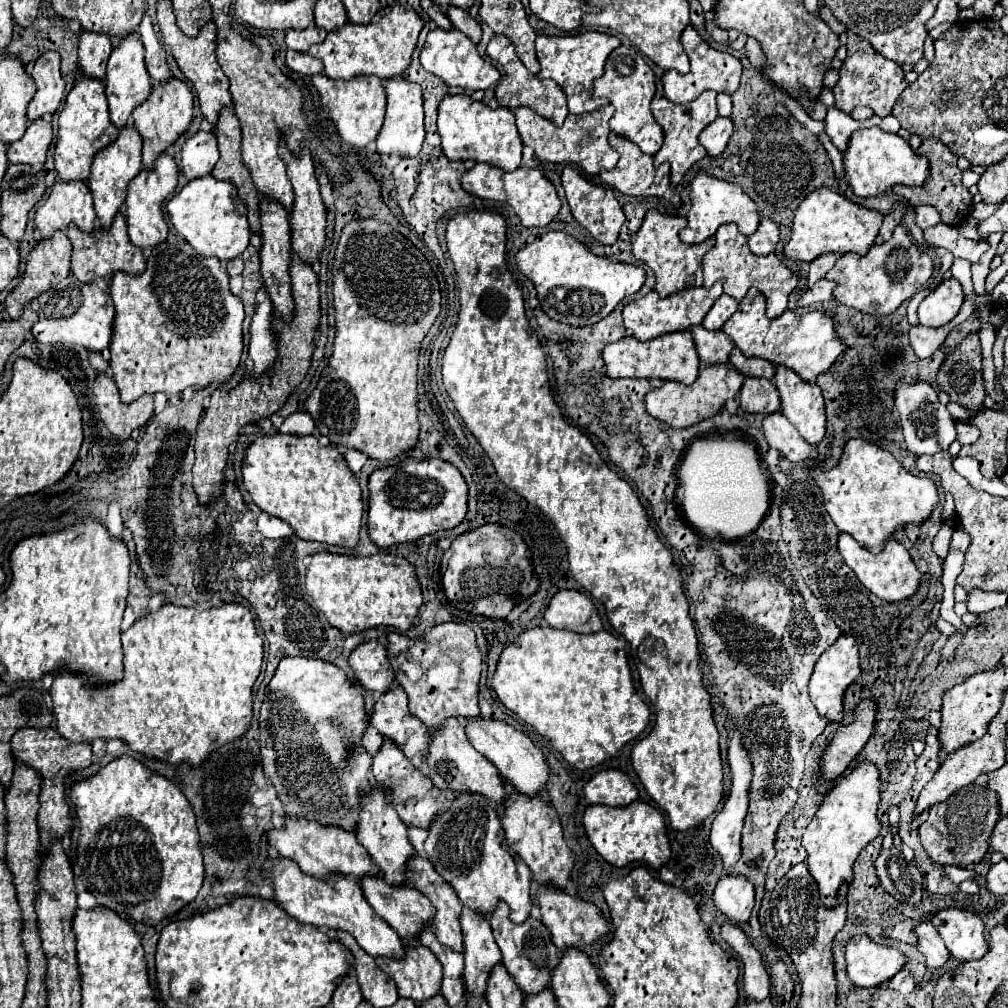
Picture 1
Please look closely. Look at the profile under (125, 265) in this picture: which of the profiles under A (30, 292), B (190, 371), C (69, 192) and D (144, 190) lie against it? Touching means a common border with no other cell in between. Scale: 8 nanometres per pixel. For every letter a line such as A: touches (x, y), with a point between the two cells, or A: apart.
A: touches (71, 251)
B: touches (128, 273)
C: touches (80, 229)
D: touches (128, 233)

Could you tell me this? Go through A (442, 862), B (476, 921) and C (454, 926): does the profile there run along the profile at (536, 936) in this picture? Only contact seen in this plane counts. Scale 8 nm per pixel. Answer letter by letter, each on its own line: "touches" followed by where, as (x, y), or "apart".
A: touches (508, 913)
B: touches (495, 940)
C: apart

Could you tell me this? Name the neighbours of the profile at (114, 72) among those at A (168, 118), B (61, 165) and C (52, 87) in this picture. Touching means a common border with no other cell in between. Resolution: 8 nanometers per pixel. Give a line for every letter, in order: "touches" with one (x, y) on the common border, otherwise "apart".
A: touches (141, 102)
B: touches (108, 109)
C: apart

